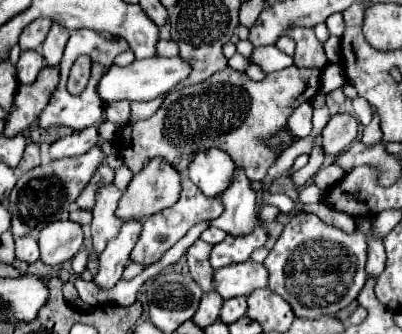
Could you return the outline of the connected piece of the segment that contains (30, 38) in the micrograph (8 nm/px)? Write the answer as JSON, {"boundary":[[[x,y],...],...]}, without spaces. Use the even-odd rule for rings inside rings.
{"boundary":[[[40,17],[36,21],[32,21],[20,35],[20,47],[22,51],[26,49],[40,49],[40,45],[44,43],[48,31],[52,27],[52,21],[48,17]]]}

